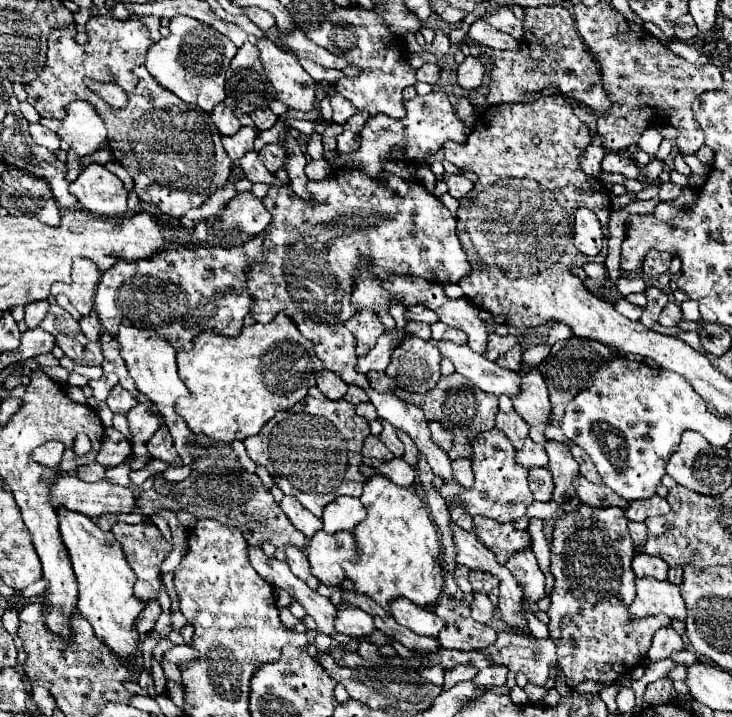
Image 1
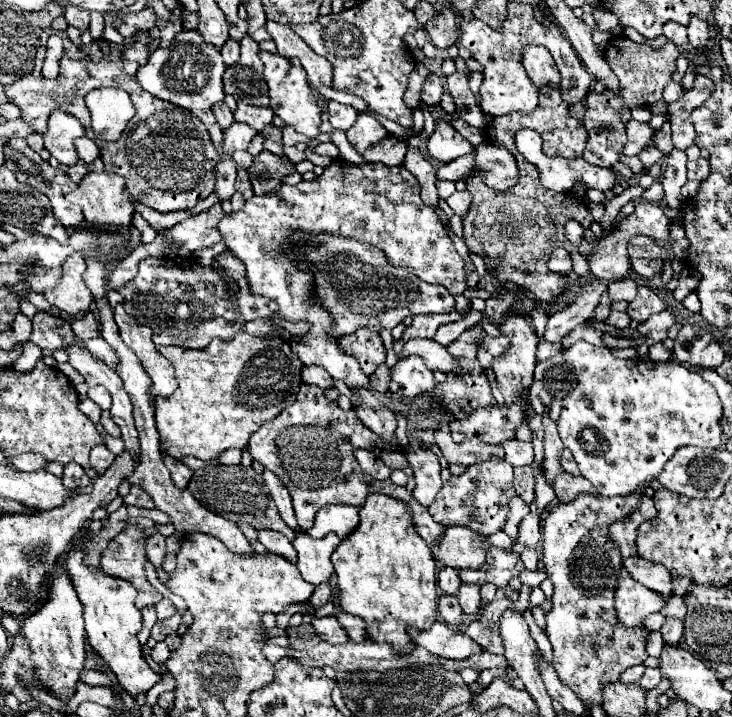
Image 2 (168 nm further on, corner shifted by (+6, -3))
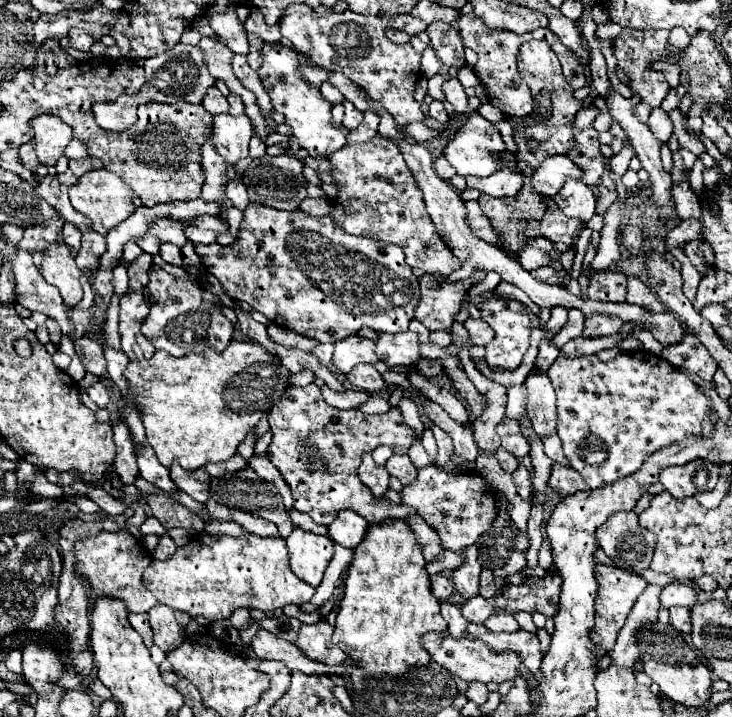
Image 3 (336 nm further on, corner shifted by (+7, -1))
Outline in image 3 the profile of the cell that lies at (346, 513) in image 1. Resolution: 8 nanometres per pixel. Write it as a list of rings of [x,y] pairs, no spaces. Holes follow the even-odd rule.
[[[343,510],[337,514],[335,522],[331,522],[327,526],[327,532],[337,544],[341,544],[345,548],[355,548],[361,542],[367,526],[369,526],[369,522],[365,518],[361,518],[359,514],[351,512],[351,510]]]

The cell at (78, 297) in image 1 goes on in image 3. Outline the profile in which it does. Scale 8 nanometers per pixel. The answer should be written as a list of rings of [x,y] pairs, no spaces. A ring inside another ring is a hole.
[[[55,242],[43,256],[43,264],[41,264],[41,274],[43,278],[57,286],[65,304],[69,308],[77,306],[83,298],[83,290],[81,290],[81,270],[77,268],[75,260],[71,258],[71,250],[67,248],[67,244]]]

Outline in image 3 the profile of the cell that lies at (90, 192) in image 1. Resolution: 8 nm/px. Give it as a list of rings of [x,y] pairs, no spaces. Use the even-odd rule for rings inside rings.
[[[105,168],[85,172],[77,180],[77,184],[73,184],[69,188],[69,198],[71,198],[73,208],[77,212],[85,214],[91,220],[91,228],[99,234],[107,234],[109,230],[113,230],[119,222],[123,222],[127,216],[131,216],[141,206],[141,200],[131,190],[131,186],[125,184],[117,174],[113,174],[111,170],[105,170]]]

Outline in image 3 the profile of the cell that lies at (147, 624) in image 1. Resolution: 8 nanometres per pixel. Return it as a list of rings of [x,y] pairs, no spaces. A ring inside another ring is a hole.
[[[129,614],[129,622],[143,636],[145,646],[151,648],[153,646],[153,634],[151,634],[151,626],[147,626],[147,614]]]

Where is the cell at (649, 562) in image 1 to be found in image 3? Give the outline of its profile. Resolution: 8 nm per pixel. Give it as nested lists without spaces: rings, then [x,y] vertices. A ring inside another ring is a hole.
[[[671,582],[661,588],[659,602],[661,602],[661,608],[671,608],[671,606],[691,608],[691,606],[695,606],[695,590],[685,584]]]

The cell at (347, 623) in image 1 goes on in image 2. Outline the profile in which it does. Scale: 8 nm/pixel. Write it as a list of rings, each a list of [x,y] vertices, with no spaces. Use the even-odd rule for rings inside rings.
[[[326,616],[326,618],[314,618],[312,626],[316,630],[316,634],[330,644],[344,644],[348,642],[348,634],[342,628],[342,624],[334,618],[334,616]]]

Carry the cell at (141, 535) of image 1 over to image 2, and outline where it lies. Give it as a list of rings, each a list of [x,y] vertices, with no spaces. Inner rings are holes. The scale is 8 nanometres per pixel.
[[[126,526],[118,536],[114,536],[100,558],[100,568],[104,574],[128,580],[136,590],[136,608],[154,606],[162,600],[144,574],[146,550],[144,550],[144,530],[140,526]]]

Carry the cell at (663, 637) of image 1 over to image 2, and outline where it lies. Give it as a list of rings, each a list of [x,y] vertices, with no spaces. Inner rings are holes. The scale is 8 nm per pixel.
[[[666,618],[666,622],[664,622],[664,626],[660,628],[660,632],[662,632],[666,644],[678,646],[678,642],[680,642],[680,638],[682,638],[682,632],[684,632],[684,622],[678,620],[678,618]]]

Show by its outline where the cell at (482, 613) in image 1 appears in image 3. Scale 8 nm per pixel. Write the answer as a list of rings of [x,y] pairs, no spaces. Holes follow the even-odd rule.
[[[469,546],[465,552],[465,564],[451,572],[451,580],[455,584],[455,590],[461,594],[461,598],[471,598],[479,594],[479,572],[481,566],[477,562],[477,546]]]

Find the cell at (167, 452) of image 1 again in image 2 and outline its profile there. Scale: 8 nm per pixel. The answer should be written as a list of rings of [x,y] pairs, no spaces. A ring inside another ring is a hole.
[[[164,456],[164,464],[166,464],[166,468],[170,468],[170,476],[172,476],[174,484],[176,484],[180,490],[184,490],[184,488],[188,486],[188,482],[190,482],[190,478],[192,478],[194,472],[192,472],[186,464],[182,464],[182,462],[178,462],[178,460],[172,460],[170,456]]]

